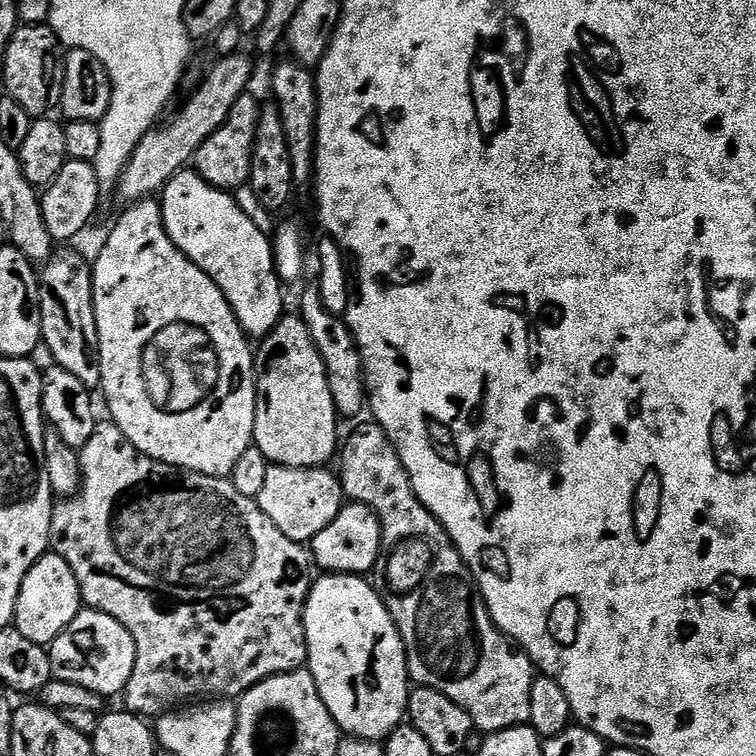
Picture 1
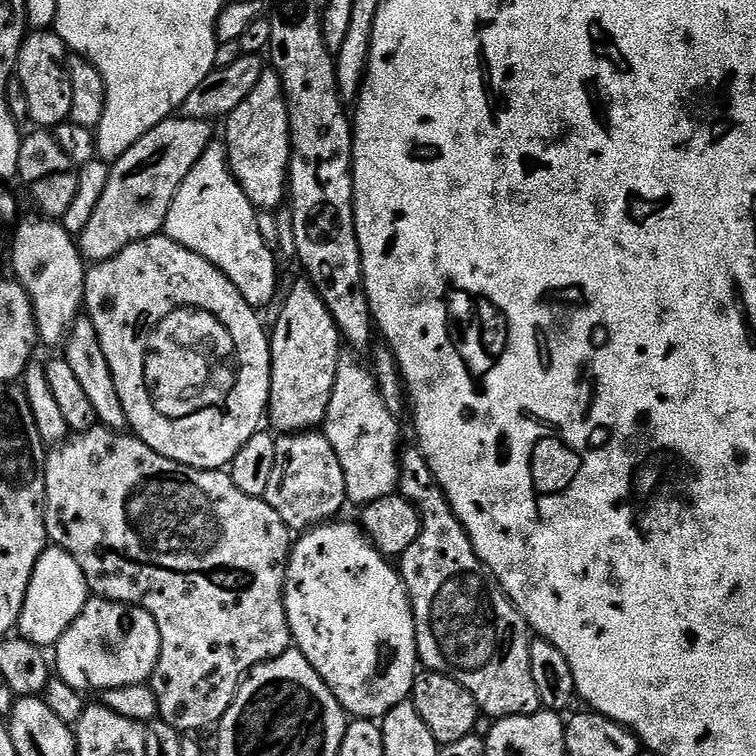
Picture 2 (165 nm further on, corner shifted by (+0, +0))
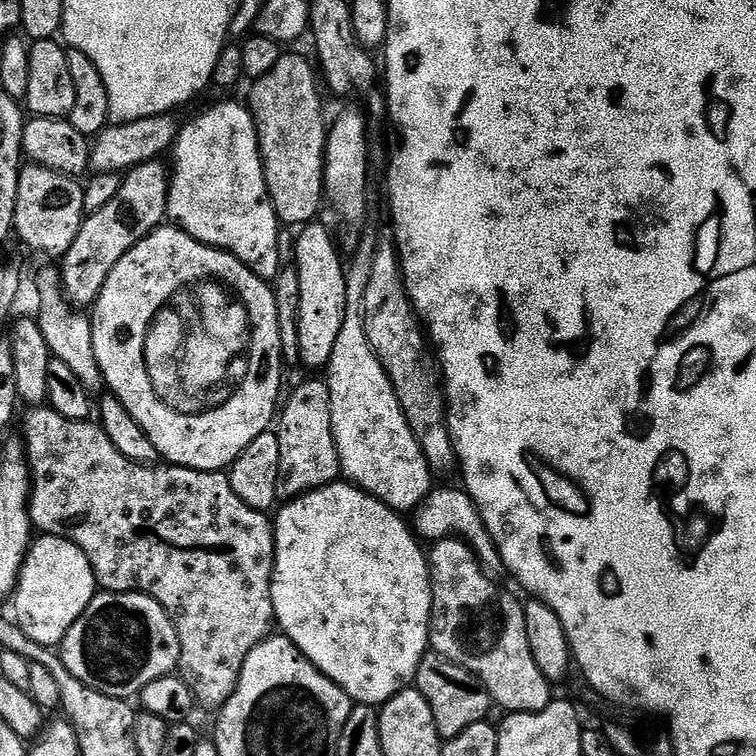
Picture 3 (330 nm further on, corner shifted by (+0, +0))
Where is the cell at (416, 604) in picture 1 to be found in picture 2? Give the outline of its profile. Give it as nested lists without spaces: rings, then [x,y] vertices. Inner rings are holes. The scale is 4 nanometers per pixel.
[[[406,447],[399,453],[399,495],[404,496],[412,503],[420,512],[420,533],[414,542],[414,546],[410,546],[405,550],[404,555],[399,557],[398,571],[404,585],[408,591],[408,600],[412,604],[412,613],[414,614],[414,622],[416,623],[416,655],[419,663],[423,665],[427,671],[441,672],[450,678],[454,678],[454,682],[458,682],[466,690],[470,690],[470,694],[474,698],[477,708],[485,717],[503,718],[506,716],[529,716],[535,712],[541,711],[542,705],[538,698],[538,686],[534,686],[534,674],[530,674],[530,629],[528,623],[524,620],[524,615],[512,605],[511,600],[504,595],[500,585],[486,571],[483,562],[478,558],[478,554],[474,550],[474,546],[470,542],[470,538],[466,534],[466,530],[460,524],[460,520],[452,512],[450,502],[446,498],[446,494],[438,486],[438,482],[434,478],[434,474],[430,470],[430,466],[426,462],[426,458],[421,454],[419,447]]]

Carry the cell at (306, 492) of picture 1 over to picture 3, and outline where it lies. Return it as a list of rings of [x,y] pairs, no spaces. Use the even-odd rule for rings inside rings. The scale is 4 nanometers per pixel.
[[[323,379],[300,384],[283,401],[278,412],[280,461],[278,462],[277,501],[287,502],[341,479],[340,458],[331,428],[330,394]]]

